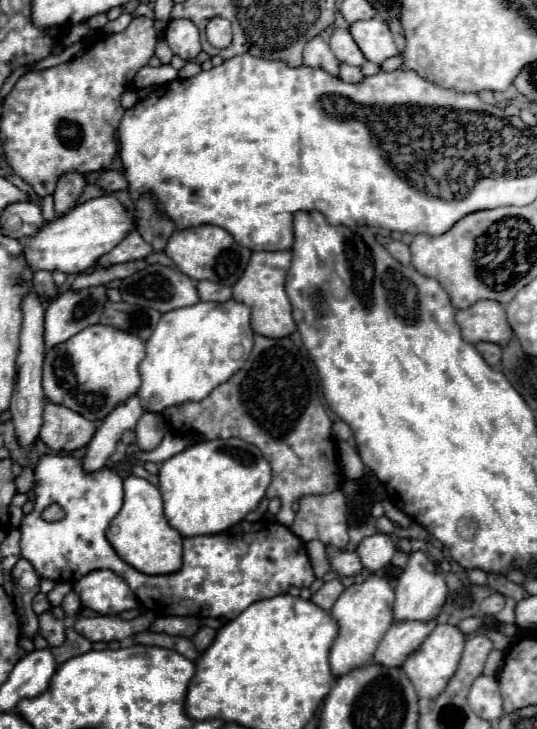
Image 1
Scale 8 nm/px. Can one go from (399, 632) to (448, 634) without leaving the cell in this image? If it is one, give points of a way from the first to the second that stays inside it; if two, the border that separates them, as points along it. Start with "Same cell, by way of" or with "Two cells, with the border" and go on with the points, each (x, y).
Two cells, with the border (401, 668), (407, 661), (408, 655), (414, 653), (420, 647), (424, 639), (434, 630), (438, 623)

